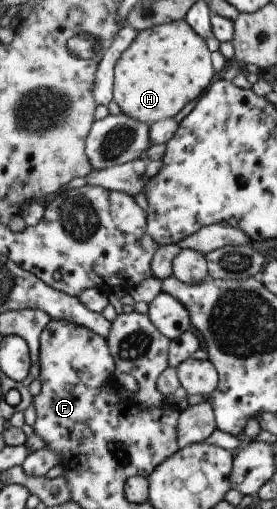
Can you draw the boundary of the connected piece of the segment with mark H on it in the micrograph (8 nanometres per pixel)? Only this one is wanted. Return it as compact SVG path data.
M172 21L138 31L113 69L113 101L128 118L150 125L172 118L210 86L214 71L206 43L186 24Z

